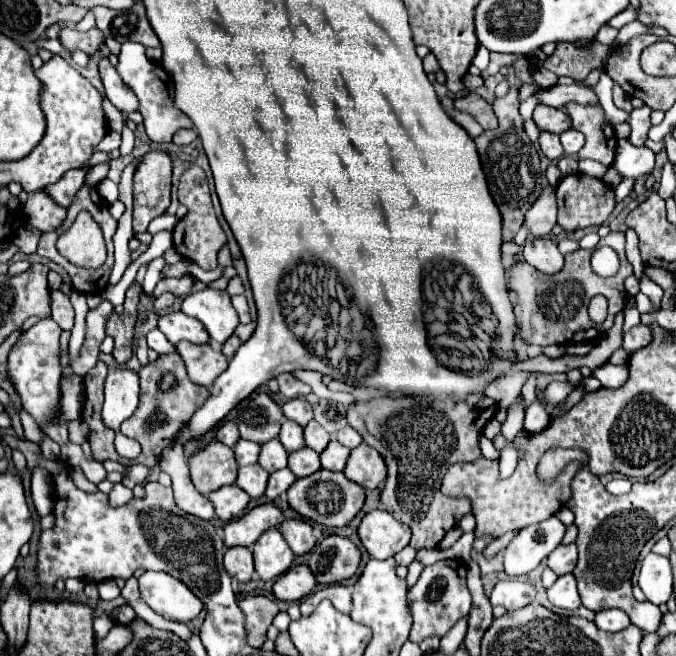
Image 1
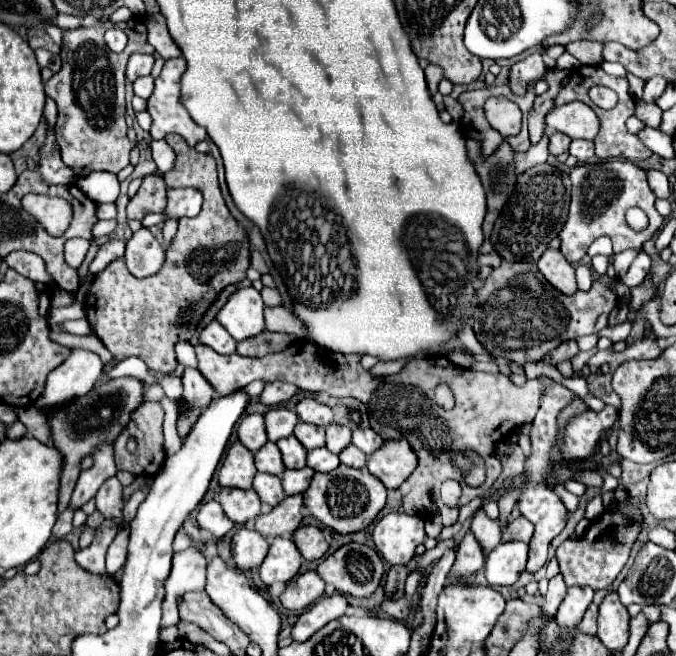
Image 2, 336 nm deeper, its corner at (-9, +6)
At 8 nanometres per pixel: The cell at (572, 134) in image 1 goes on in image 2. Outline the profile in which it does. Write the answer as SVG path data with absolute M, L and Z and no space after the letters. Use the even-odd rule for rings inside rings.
M575 139L571 141L571 147L569 147L569 153L573 157L577 157L581 163L589 161L595 153L593 153L593 141L587 141L587 139Z

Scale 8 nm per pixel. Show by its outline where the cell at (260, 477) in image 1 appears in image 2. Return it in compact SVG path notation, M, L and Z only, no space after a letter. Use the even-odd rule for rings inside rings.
M257 473L255 481L253 481L253 489L257 491L257 495L261 497L263 503L269 505L279 505L285 497L283 489L281 489L281 479L275 475L267 475L267 473Z

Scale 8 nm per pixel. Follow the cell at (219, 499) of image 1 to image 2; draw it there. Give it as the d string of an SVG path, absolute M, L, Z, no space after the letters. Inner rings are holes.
M223 487L219 493L219 503L221 503L225 515L233 523L247 523L261 513L259 511L259 495L253 489Z

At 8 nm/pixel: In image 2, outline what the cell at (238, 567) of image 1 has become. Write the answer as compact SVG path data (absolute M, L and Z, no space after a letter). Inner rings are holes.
M243 527L233 535L233 559L241 571L259 567L267 555L267 549L267 539L253 529Z

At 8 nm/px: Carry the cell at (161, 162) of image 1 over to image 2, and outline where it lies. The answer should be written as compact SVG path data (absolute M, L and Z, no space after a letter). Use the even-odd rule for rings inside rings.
M147 175L127 205L127 219L143 219L149 213L163 213L167 207L167 185L161 175Z

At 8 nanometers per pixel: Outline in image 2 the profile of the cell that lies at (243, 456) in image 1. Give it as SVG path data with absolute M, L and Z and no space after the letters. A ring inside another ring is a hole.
M275 443L263 445L263 449L259 449L259 453L255 453L255 467L257 467L257 471L263 471L263 473L281 475L285 467L281 461L279 447Z

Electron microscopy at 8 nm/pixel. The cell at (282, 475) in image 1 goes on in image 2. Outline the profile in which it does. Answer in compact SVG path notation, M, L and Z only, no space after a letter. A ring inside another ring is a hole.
M303 467L303 469L295 469L295 471L285 469L285 473L281 475L281 483L283 483L285 495L303 493L303 491L309 487L309 483L311 483L313 473L315 473L315 471L313 471L311 467Z

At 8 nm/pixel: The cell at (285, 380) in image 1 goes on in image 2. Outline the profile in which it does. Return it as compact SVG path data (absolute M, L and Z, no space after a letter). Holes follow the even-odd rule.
M273 381L267 383L263 393L261 393L261 403L265 405L279 405L279 403L287 403L295 393L299 391L299 387L291 385L291 383L283 383L283 381Z

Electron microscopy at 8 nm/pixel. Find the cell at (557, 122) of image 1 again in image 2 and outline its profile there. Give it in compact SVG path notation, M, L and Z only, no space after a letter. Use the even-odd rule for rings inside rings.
M565 103L555 107L547 119L547 129L561 131L571 139L595 139L599 133L599 119L585 103Z

